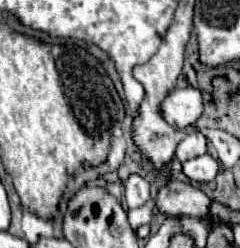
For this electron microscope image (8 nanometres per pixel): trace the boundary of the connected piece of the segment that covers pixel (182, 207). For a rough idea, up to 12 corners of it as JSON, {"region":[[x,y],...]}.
{"region":[[171,179],[157,195],[167,215],[197,215],[211,223],[211,199]]}

